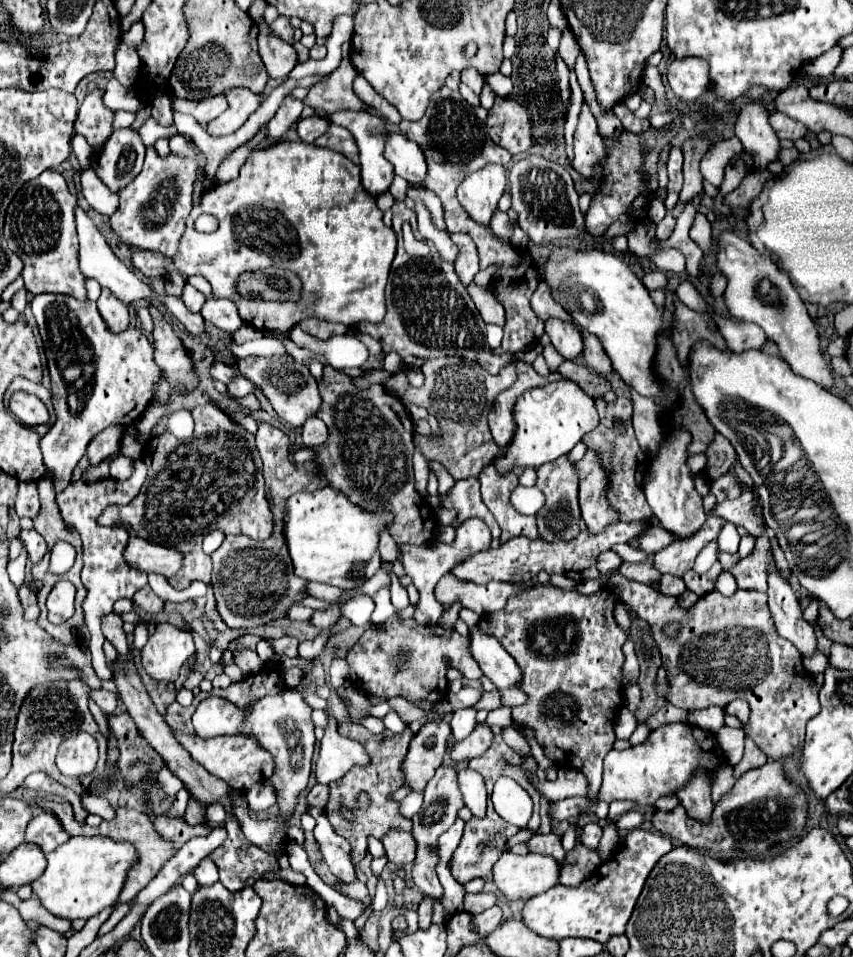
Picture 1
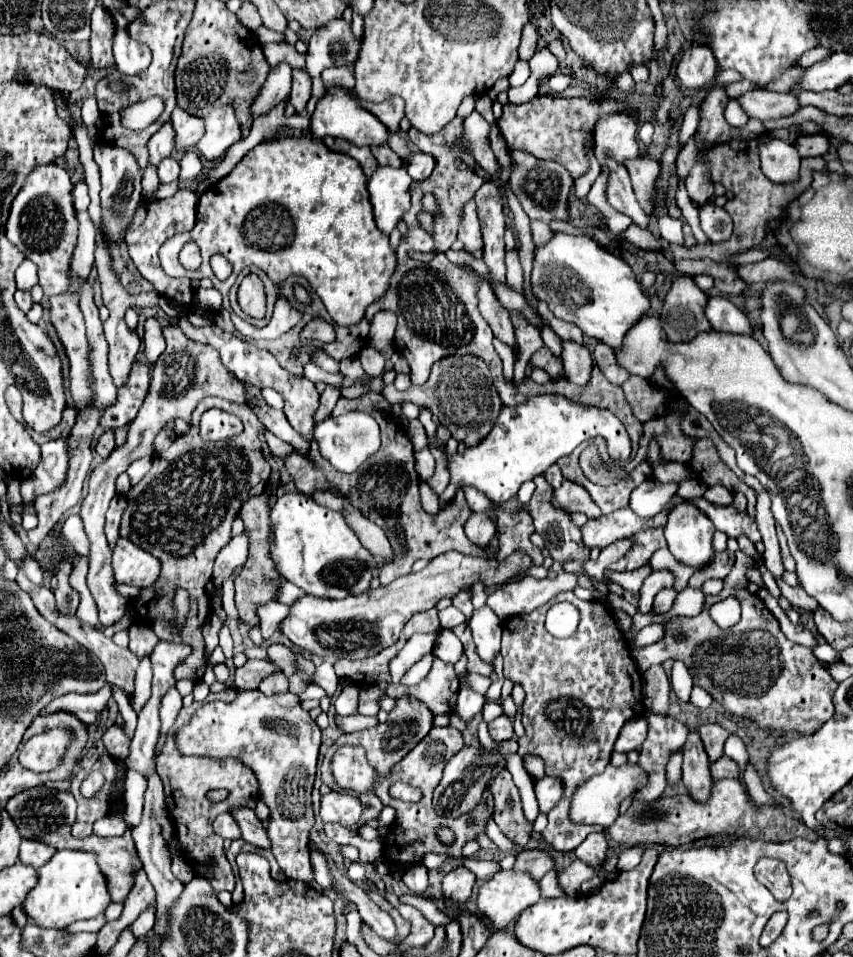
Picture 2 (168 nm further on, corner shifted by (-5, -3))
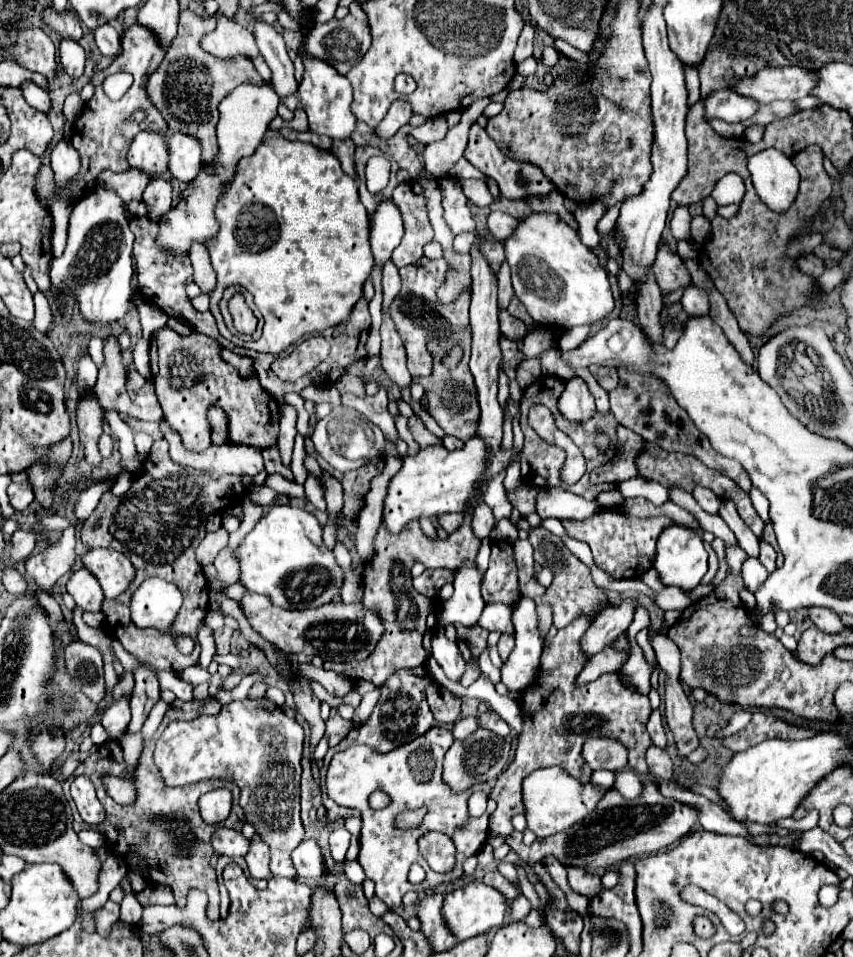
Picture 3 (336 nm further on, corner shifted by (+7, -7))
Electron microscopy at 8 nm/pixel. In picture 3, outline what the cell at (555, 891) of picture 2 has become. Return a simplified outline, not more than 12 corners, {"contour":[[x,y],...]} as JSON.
{"contour":[[526,896],[510,906],[510,920],[524,920],[530,912]]}

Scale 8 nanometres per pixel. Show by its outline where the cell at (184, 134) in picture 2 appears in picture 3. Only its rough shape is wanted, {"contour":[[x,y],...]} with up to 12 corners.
{"contour":[[138,134],[128,152],[132,170],[166,174],[162,134]]}

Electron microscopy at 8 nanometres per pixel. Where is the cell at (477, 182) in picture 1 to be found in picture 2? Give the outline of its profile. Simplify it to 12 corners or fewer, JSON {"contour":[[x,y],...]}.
{"contour":[[494,182],[474,194],[484,262],[504,282],[504,202]]}

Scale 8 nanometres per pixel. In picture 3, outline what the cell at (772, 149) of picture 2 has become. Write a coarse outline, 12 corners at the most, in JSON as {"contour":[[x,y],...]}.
{"contour":[[780,150],[748,160],[760,200],[786,212],[800,174]]}

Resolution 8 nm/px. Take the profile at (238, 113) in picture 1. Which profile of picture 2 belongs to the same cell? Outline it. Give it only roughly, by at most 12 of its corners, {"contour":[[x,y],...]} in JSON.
{"contour":[[234,106],[214,108],[196,150],[218,160],[240,140]]}

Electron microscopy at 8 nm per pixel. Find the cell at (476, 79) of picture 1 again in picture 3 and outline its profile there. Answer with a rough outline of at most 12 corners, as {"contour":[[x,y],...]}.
{"contour":[[478,124],[464,158],[510,200],[542,196],[554,184],[528,162],[500,154]]}

